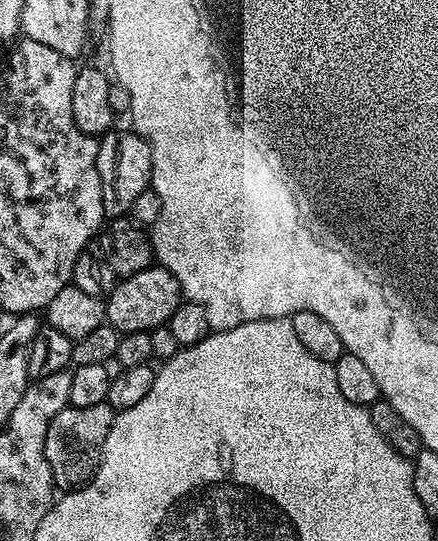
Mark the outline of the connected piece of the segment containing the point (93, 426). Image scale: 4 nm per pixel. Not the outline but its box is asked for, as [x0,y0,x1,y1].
[44,402,117,492]

